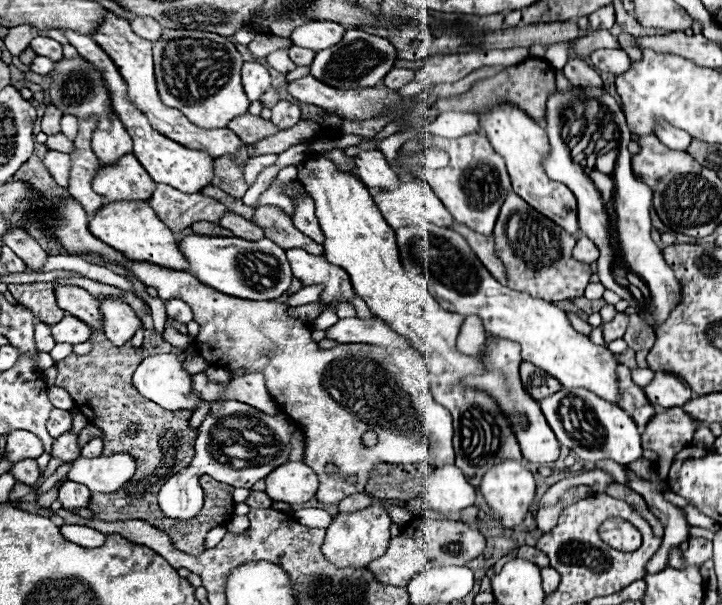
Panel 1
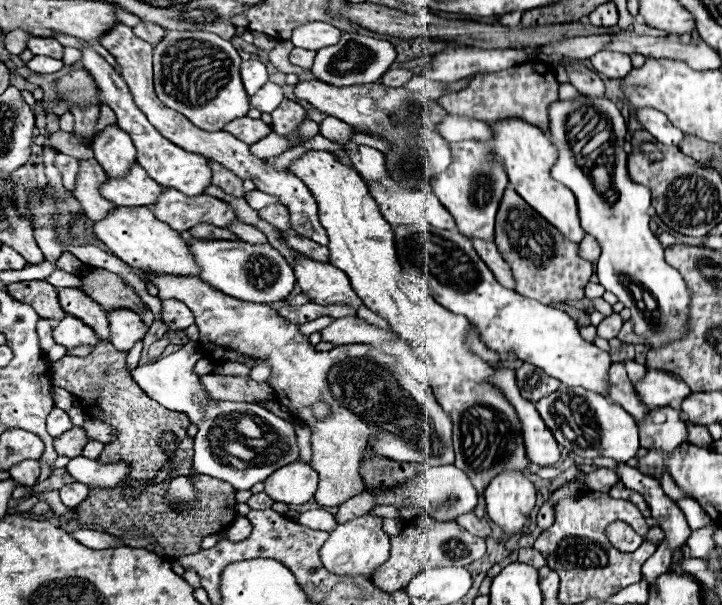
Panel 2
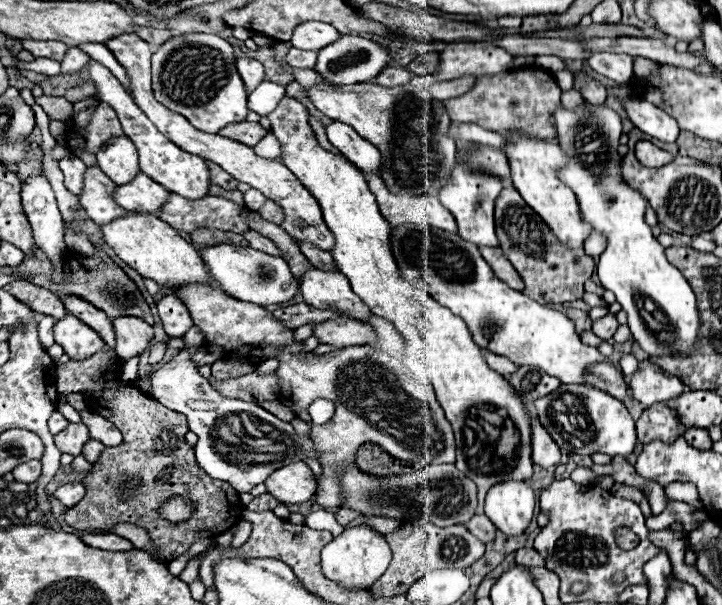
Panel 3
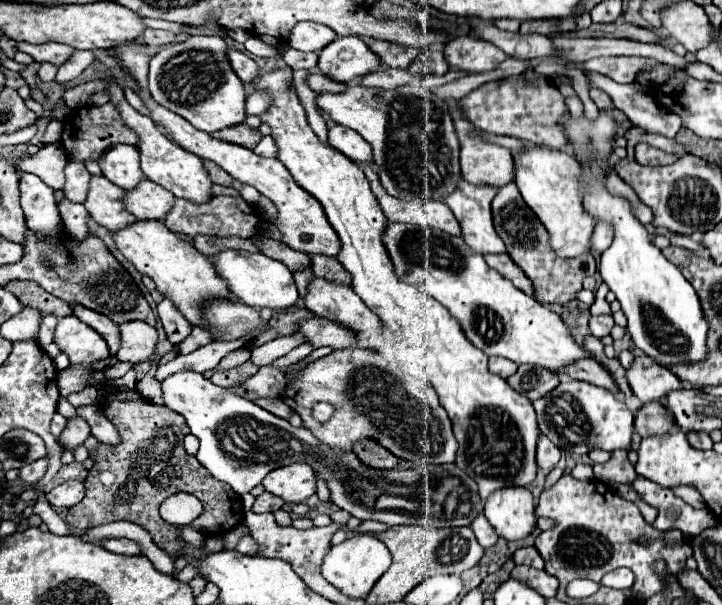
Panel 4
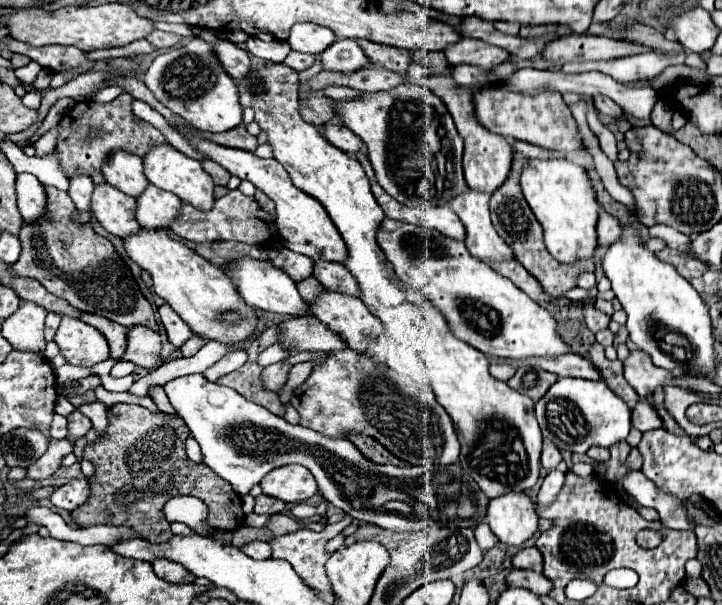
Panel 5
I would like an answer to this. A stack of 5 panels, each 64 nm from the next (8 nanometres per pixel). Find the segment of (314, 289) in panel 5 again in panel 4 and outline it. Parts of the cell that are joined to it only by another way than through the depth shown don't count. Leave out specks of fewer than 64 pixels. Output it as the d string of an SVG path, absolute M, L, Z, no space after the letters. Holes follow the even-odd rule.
M298 270L298 272L294 272L294 280L296 280L300 296L306 294L306 284L312 280L312 276L314 276L312 270Z

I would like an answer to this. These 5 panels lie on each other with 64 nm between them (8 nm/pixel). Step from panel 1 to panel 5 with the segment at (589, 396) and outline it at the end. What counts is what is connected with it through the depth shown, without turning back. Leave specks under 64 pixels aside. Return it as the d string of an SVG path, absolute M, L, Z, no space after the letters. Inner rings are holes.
M560 378L550 392L536 402L536 418L542 428L542 436L556 444L560 450L586 454L590 446L610 448L616 442L628 438L632 428L630 408L618 398L604 382L592 382L584 378Z

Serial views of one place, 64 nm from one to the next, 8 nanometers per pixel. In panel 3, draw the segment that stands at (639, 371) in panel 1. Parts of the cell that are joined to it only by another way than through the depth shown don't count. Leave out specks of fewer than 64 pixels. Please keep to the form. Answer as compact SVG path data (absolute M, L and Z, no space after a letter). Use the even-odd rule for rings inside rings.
M628 354L628 356L624 356L620 360L620 366L622 366L622 372L624 372L626 380L630 380L636 374L636 370L638 370L638 360L632 354Z

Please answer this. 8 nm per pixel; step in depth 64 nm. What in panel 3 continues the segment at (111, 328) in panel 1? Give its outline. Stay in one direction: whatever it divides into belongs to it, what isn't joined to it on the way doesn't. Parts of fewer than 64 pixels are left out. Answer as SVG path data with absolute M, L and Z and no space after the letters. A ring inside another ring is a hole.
M120 316L112 320L116 332L116 352L122 360L128 360L136 354L142 354L148 348L148 342L154 334L152 326L136 316Z

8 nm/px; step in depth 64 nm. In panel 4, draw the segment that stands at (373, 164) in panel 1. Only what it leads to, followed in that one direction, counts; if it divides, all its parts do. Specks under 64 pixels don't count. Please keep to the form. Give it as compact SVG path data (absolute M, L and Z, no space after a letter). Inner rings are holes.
M340 124L332 126L328 130L328 142L332 148L336 148L338 152L342 152L344 156L348 156L350 160L354 160L358 164L374 162L372 146L362 136L358 136L358 132L354 132L346 126L340 126Z

